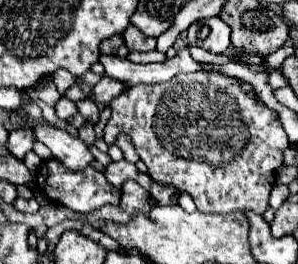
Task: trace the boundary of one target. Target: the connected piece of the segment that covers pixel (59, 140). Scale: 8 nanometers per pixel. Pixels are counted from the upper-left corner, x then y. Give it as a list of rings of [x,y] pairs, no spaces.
[[[43,123],[35,127],[35,135],[39,135],[39,141],[45,143],[51,149],[53,157],[59,159],[69,171],[83,171],[95,161],[89,147],[79,137],[69,135],[65,129],[55,129]]]

